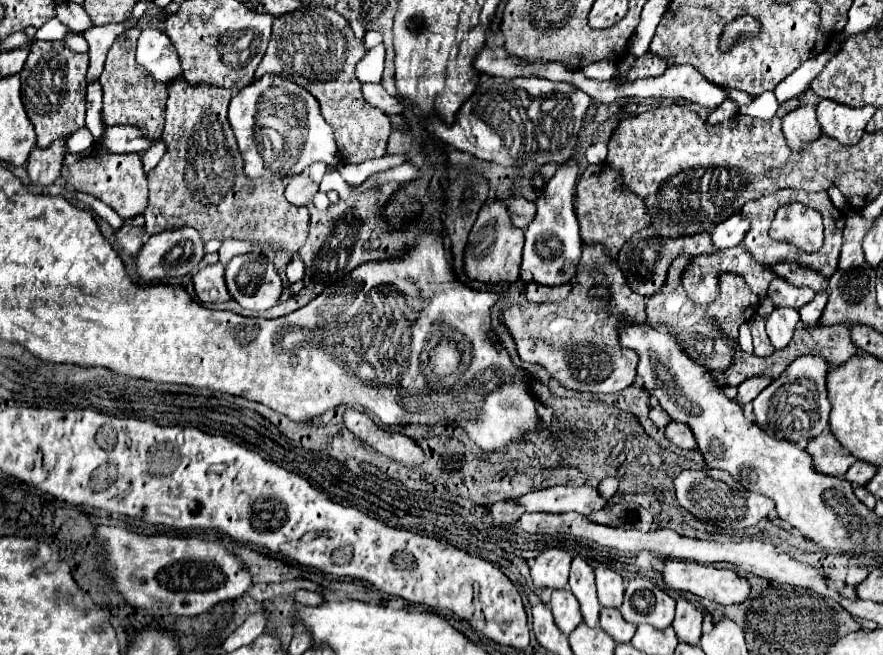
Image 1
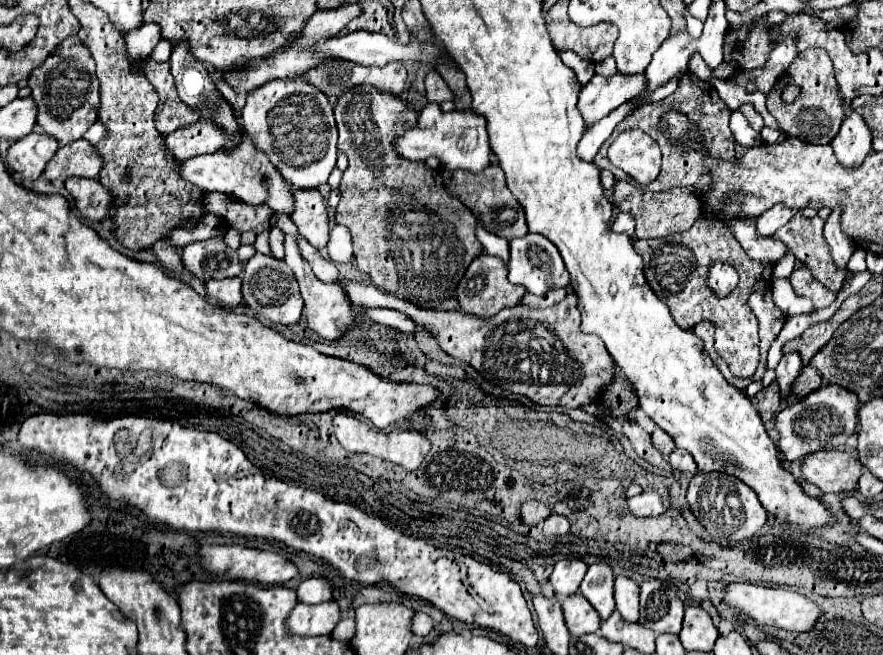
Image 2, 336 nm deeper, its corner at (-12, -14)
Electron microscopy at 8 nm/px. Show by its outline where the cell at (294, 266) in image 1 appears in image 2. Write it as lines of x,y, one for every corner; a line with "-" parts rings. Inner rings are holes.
366,309
366,315
376,321
376,323
382,323
382,325
390,325
402,333
408,333
408,335
414,335
416,333
416,325
412,319
408,319
404,313
398,313
398,311
392,311
392,309

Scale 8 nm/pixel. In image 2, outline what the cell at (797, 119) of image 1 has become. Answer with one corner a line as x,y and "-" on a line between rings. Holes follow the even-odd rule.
822,47
802,51
796,57
796,61
788,67
786,75
788,75
788,79
792,79
792,83
796,83
796,87
800,87
800,95
792,103
784,103
780,97
780,87
776,87
776,83
774,83
772,91
766,97
768,111
778,119
778,123
782,125
786,135
798,137
804,143
812,143
812,145
830,143
836,137
840,123
844,121
844,109
842,109
840,93
836,91
832,59
828,57
828,53

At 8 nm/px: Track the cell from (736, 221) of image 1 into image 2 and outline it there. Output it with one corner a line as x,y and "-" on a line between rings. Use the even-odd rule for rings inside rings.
778,203
776,207
770,207
756,219
756,227
758,227
760,235
774,235
774,231
778,231
782,225
786,225
796,213
798,213
798,209
784,207
782,203

